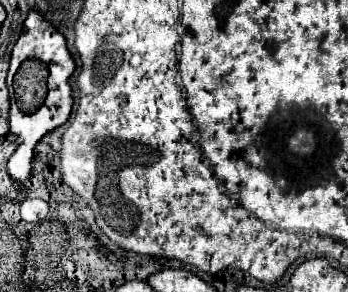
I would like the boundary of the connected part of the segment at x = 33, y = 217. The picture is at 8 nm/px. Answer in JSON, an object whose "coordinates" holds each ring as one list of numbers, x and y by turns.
{"coordinates":[[24,199,20,205,20,215,26,223,40,223,48,215,48,203,42,199]]}

